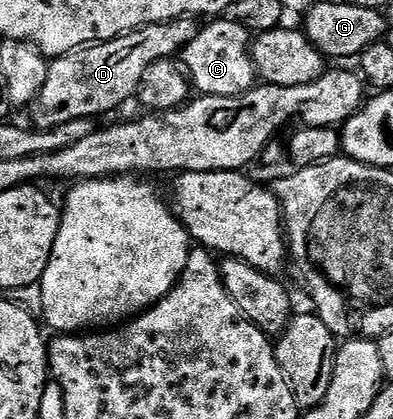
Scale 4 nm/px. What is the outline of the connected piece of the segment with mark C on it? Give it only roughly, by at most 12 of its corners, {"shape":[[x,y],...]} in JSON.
{"shape":[[205,22],[182,66],[200,95],[238,97],[258,83],[250,32]]}

